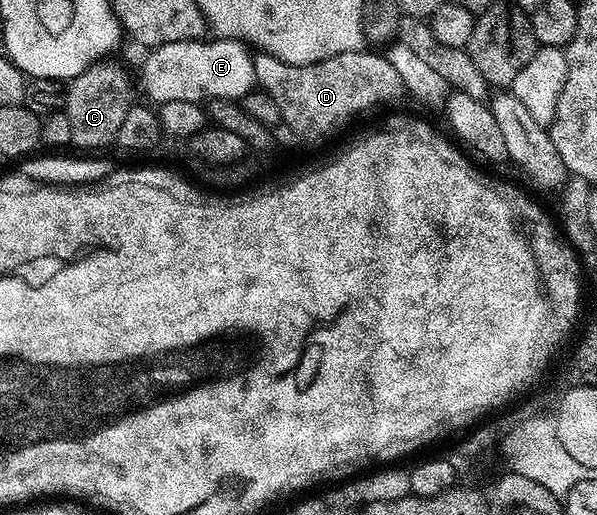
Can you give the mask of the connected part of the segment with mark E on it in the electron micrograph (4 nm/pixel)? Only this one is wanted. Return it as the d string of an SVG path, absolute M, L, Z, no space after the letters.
M200 39L156 46L141 65L141 85L153 103L166 101L232 101L252 93L257 85L253 53L237 39Z

